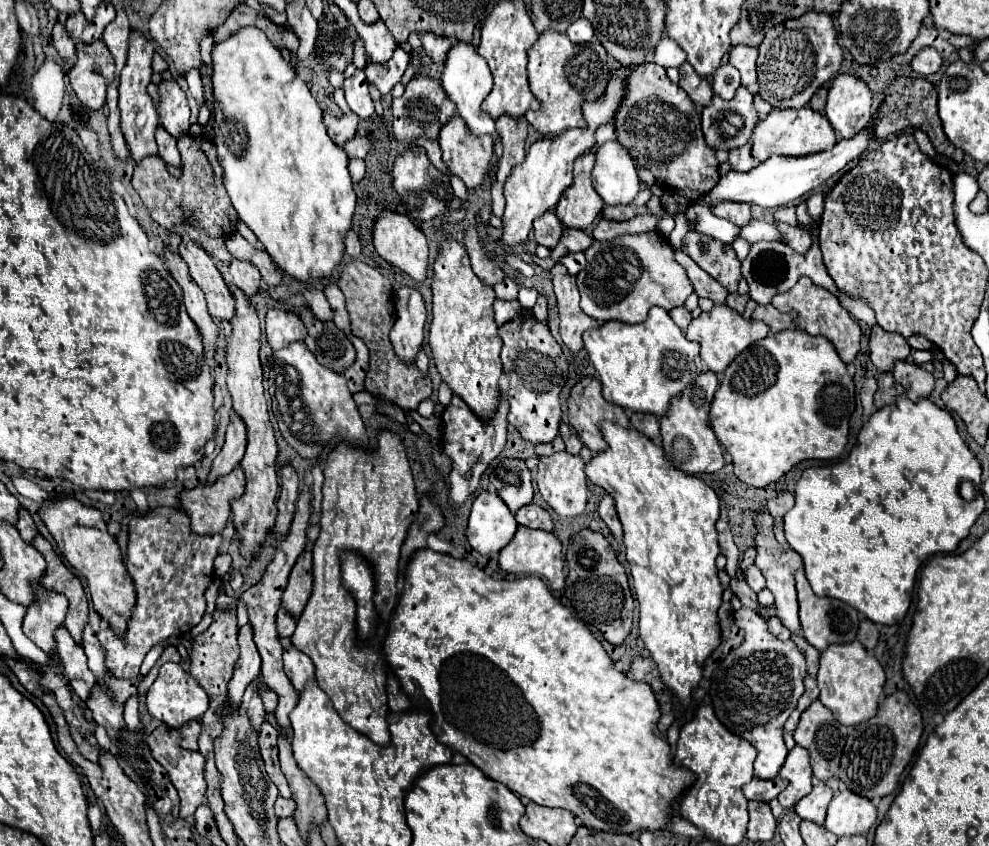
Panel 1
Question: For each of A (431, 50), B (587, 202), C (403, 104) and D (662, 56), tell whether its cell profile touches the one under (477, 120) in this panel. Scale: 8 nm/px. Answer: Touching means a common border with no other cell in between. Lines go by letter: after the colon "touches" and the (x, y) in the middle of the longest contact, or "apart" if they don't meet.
A: touches (446, 51)
B: apart
C: touches (449, 96)
D: apart

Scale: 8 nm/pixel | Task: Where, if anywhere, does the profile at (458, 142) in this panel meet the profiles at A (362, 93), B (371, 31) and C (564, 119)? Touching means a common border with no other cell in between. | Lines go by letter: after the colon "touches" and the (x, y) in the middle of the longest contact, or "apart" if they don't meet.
A: apart
B: apart
C: apart

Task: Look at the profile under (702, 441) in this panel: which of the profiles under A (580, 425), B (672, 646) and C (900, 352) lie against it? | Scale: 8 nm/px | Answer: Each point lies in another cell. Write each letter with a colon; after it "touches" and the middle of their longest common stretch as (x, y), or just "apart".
A: apart
B: touches (683, 470)
C: apart

